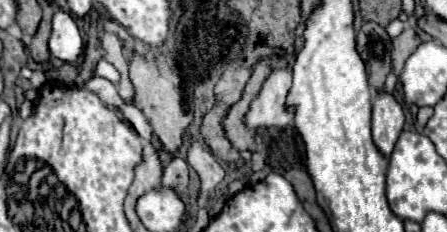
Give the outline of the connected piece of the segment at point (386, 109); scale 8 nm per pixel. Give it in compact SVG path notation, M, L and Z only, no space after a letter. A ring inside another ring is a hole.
M381 92L373 98L373 142L385 158L391 156L403 124L403 108L391 94Z

